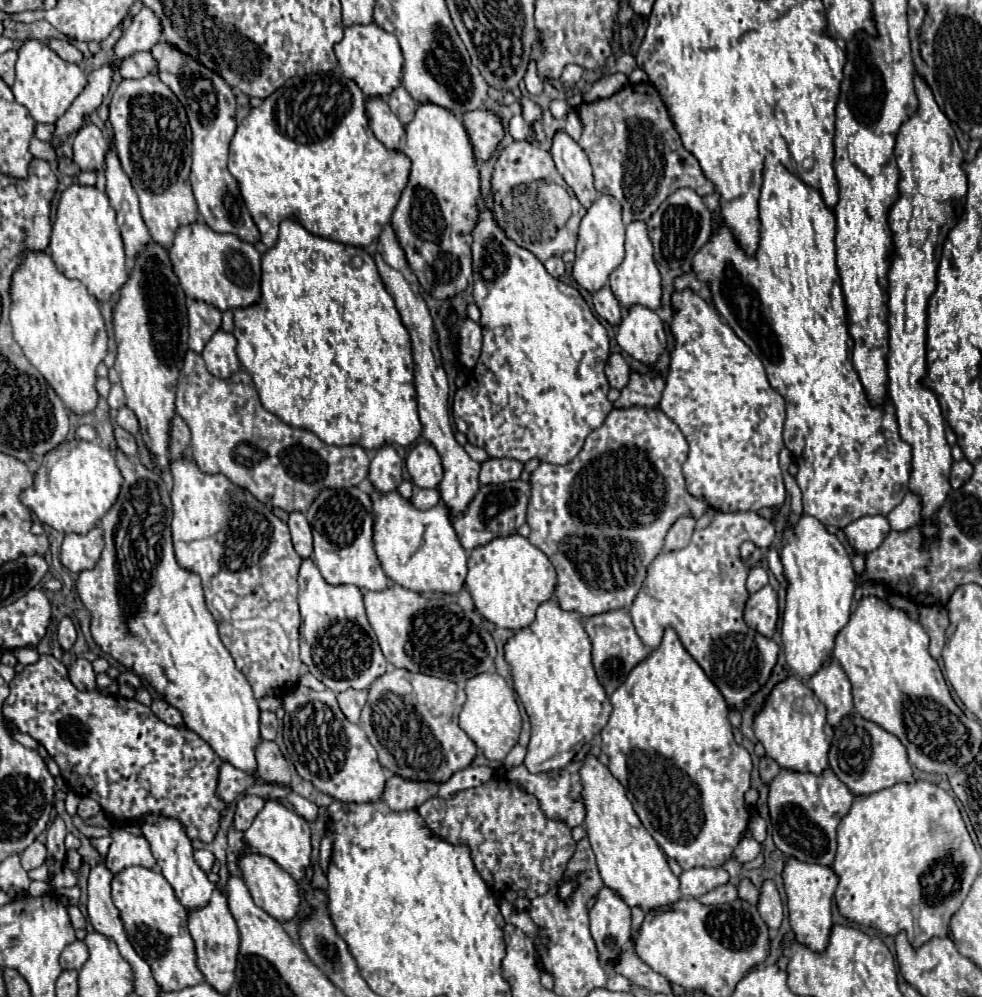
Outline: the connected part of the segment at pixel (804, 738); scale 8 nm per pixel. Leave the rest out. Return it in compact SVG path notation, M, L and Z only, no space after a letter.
M788 675L772 687L762 709L754 715L752 729L756 739L764 745L766 755L776 759L780 767L812 773L820 773L828 767L826 757L832 741L832 727L826 721L826 707L796 675Z

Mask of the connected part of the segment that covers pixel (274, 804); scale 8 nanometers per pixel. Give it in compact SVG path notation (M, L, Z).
M268 799L262 811L256 815L254 823L246 829L244 837L248 839L248 849L252 853L262 853L280 863L296 881L300 881L310 869L310 827L304 817L294 813L278 799Z

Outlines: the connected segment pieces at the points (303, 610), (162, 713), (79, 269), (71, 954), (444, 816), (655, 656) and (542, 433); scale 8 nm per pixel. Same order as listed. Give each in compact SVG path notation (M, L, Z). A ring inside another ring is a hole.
M310 557L302 559L300 571L298 571L298 603L300 603L300 615L302 615L302 625L300 625L300 659L308 665L310 673L320 679L328 689L334 693L346 691L348 687L354 689L368 689L368 685L386 673L388 661L384 659L380 645L376 641L376 633L368 623L366 611L364 611L364 601L362 601L362 591L356 585L330 585L326 579L320 575L318 567ZM330 631L352 631L352 641L350 635L334 637L328 643L322 643L322 639Z
M156 699L156 701L152 703L152 711L154 711L160 719L164 719L164 723L174 725L174 727L184 727L184 721L182 721L180 711L174 709L172 705L168 705L164 699Z
M70 185L60 195L56 207L56 221L52 223L50 253L60 269L70 279L78 279L88 287L88 293L100 301L108 301L124 279L128 279L124 243L116 227L116 211L112 211L104 191L88 185Z
M74 941L70 943L62 955L60 955L60 965L62 969L80 969L88 959L88 947L84 941Z
M494 777L480 787L458 791L450 799L436 795L436 797L424 801L418 807L418 813L426 819L432 833L438 835L440 839L450 841L454 845L470 847L474 865L492 891L502 891L502 889L520 891L522 889L522 891L526 891L528 899L544 895L560 881L560 877L564 875L566 865L576 849L576 841L570 835L570 827L564 827L564 823L560 823L560 821L548 819L544 815L544 811L540 809L540 803L534 795L520 791L510 779L504 779L504 777Z
M666 629L662 643L644 659L640 661L626 677L626 681L610 695L610 703L612 703L612 715L608 725L602 729L602 751L610 757L610 771L612 775L616 775L616 779L624 785L628 799L634 805L634 811L638 813L642 825L648 829L648 833L656 839L656 843L662 847L662 851L666 853L666 857L672 857L680 863L682 869L692 869L692 867L718 867L724 861L732 859L732 851L736 847L736 843L742 839L742 833L750 821L750 811L744 805L744 793L750 789L750 771L752 771L752 759L750 753L738 745L734 741L732 735L732 725L728 721L728 705L722 697L722 693L718 691L718 687L708 679L708 675L704 673L704 669L696 663L696 659L684 649L678 633L674 629Z
M480 197L476 201L476 207L478 207L478 221L476 221L476 227L472 229L472 285L474 285L474 301L480 309L480 327L482 327L482 337L484 337L484 343L482 343L482 353L478 357L478 363L474 365L472 369L472 381L468 381L464 387L460 387L454 395L454 403L452 403L452 417L454 417L454 423L456 423L456 429L460 433L466 435L468 443L484 449L490 457L508 457L508 459L518 459L522 463L530 461L530 459L540 459L540 461L548 461L548 463L570 463L578 453L580 453L580 447L584 445L584 439L594 431L598 429L606 415L612 411L612 403L608 401L608 379L604 375L604 367L606 367L606 359L610 355L610 349L608 349L608 333L604 329L604 325L592 315L590 307L586 305L584 297L580 295L578 289L554 279L542 265L542 261L536 259L536 255L520 245L516 245L510 237L506 237L504 229L496 223L494 219L494 213L492 209L488 209L484 205L484 199Z

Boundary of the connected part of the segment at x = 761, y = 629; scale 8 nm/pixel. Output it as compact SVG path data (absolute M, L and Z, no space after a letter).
M770 585L762 587L760 591L748 597L744 609L744 621L748 623L748 627L756 629L764 637L774 635L778 621L778 597Z

